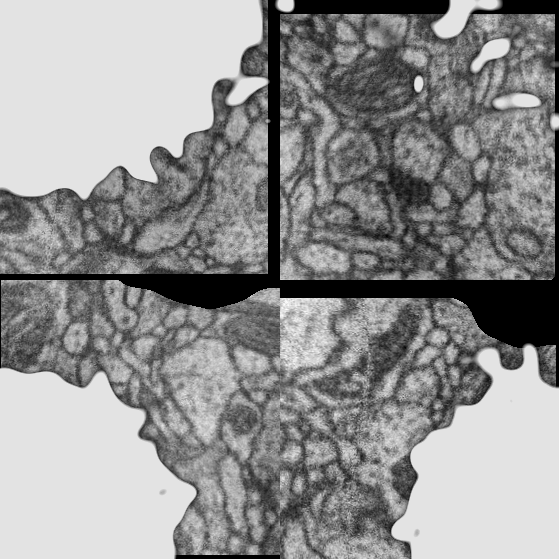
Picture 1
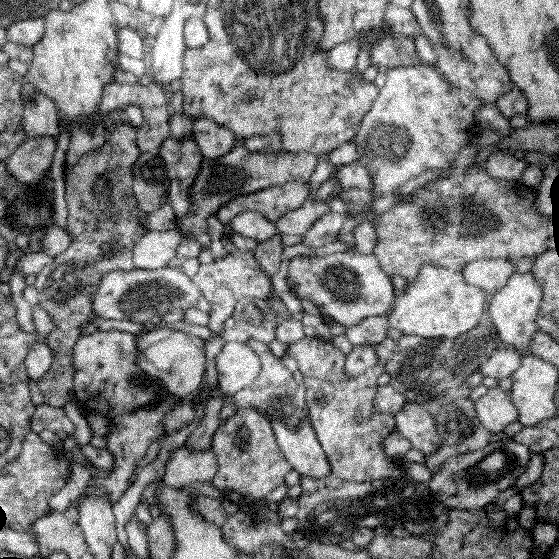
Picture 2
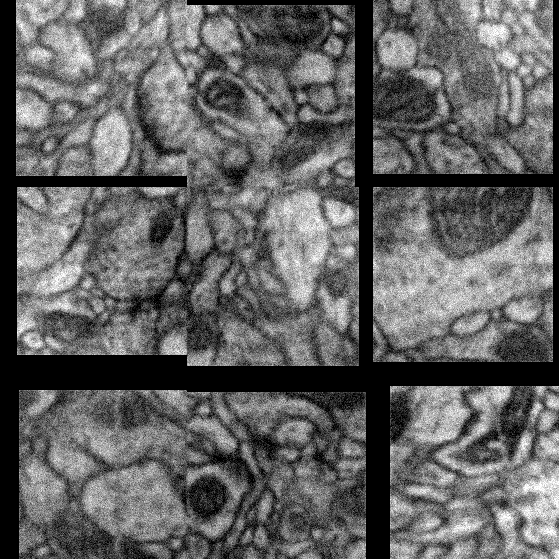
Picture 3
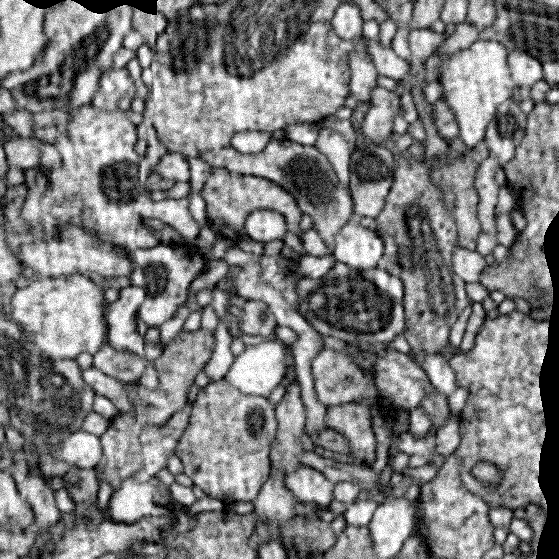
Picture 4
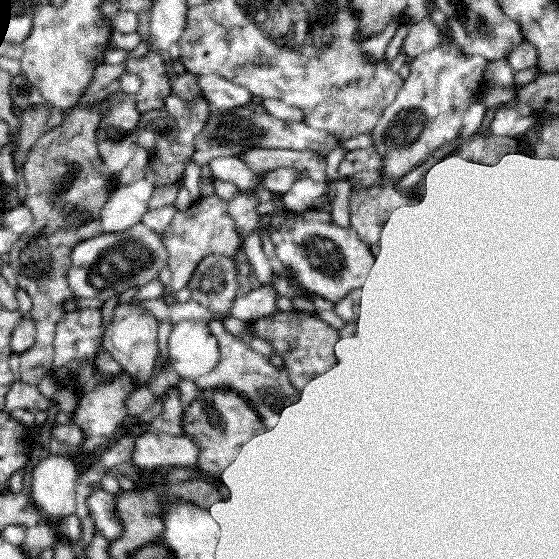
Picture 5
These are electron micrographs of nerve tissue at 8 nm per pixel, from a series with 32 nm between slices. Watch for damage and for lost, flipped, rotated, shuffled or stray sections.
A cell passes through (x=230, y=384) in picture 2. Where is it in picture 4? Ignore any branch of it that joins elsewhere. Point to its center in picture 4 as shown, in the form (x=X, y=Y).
(x=259, y=370)

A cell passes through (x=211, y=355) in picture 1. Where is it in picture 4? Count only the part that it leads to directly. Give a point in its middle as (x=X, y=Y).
(x=476, y=82)

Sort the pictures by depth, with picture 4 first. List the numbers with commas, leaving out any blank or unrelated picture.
4, 1, 3, 5, 2

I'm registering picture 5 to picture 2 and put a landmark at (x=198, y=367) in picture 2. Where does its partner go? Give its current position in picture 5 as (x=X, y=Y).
(x=151, y=351)

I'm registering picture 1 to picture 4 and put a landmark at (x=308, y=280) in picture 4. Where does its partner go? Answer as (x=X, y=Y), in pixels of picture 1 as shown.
(x=337, y=67)

